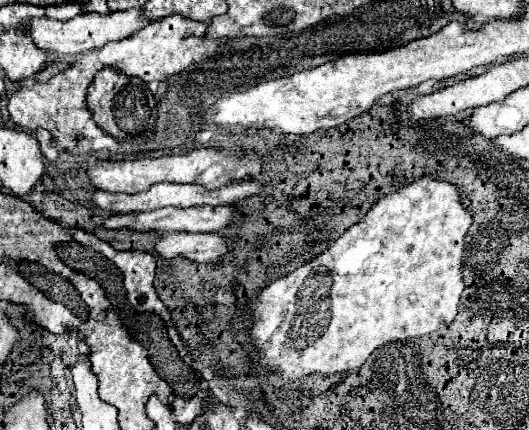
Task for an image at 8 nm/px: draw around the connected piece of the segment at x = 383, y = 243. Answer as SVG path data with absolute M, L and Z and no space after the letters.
M422 176L408 186L382 196L368 210L368 214L358 224L350 226L338 240L334 240L326 252L322 252L312 262L302 264L294 272L270 282L256 298L248 300L250 302L250 316L252 316L252 326L248 328L248 332L250 332L250 342L260 352L258 354L260 366L266 368L268 372L276 374L276 376L282 376L286 382L294 382L294 380L300 380L300 378L310 376L310 374L320 374L320 376L348 374L352 370L358 370L368 360L368 356L382 344L402 342L402 340L410 340L410 338L416 338L416 336L424 336L428 332L440 330L442 326L450 324L458 314L458 302L460 302L460 294L464 290L462 252L464 252L464 238L466 238L470 226L472 226L472 212L466 210L466 206L460 200L460 190L456 186L452 186L450 182L436 180L436 178L430 178L430 176Z

